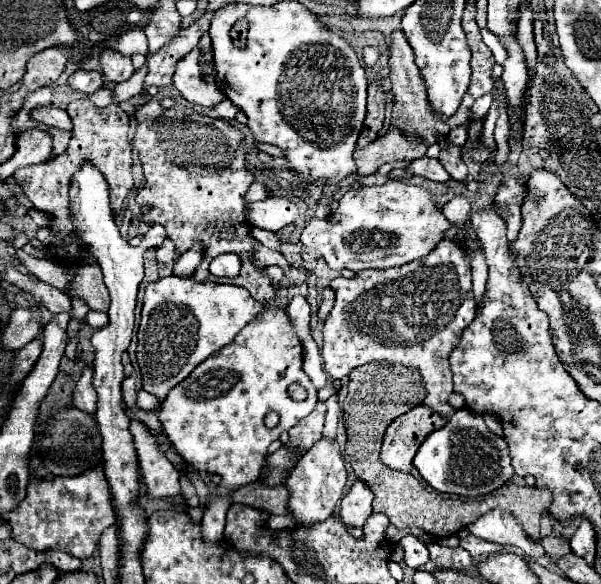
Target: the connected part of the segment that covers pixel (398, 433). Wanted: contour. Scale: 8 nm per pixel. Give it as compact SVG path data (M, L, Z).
M425 404L411 408L407 414L395 418L387 428L381 446L381 462L391 470L411 472L413 456L419 444L425 440L425 436L445 424L447 416L431 412L431 408L427 408Z

